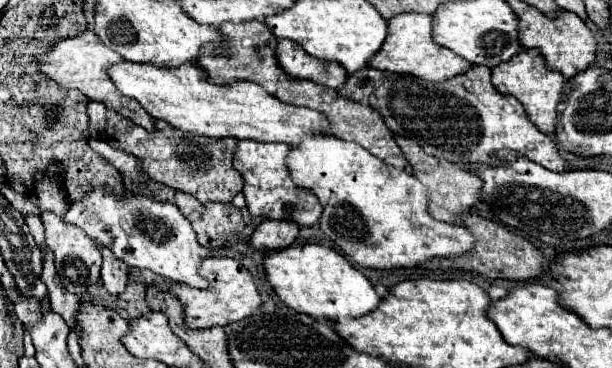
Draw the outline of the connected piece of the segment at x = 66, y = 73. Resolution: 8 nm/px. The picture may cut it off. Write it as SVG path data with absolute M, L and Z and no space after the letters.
M84 31L82 35L78 37L70 37L70 39L62 39L58 41L48 53L46 57L38 57L40 59L40 71L44 71L50 79L54 79L60 87L66 87L66 89L78 89L80 93L84 93L90 101L98 101L98 103L104 103L108 109L114 109L118 111L120 115L128 117L130 121L138 123L140 127L148 129L148 131L154 131L154 119L152 115L146 115L144 107L140 107L134 99L122 95L118 91L118 87L114 85L114 81L110 79L108 75L108 67L116 65L116 63L122 63L122 57L112 51L110 47L106 47L98 35L94 31Z

